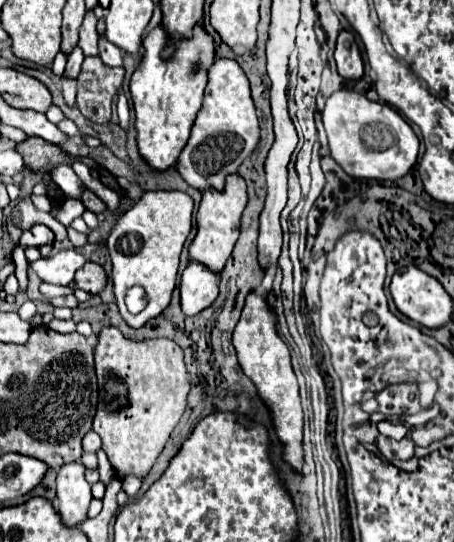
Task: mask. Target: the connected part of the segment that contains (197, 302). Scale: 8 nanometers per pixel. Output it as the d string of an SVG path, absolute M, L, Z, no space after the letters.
M190 263L180 281L180 307L184 315L198 315L218 295L220 275L204 269L200 263Z

